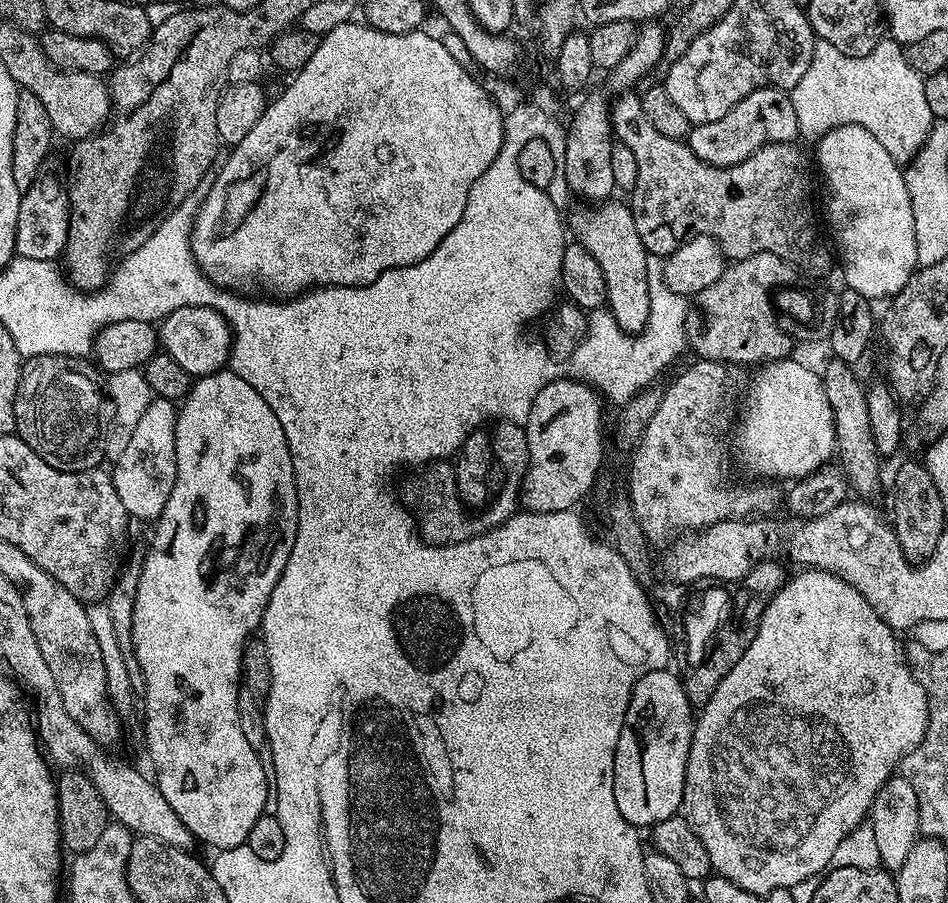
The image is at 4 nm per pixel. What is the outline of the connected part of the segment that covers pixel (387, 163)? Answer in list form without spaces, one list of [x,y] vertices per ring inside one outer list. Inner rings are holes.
[[[349,22],[342,26],[334,26],[334,30],[330,30],[325,36],[320,37],[320,45],[318,50],[314,50],[314,54],[310,57],[310,62],[306,62],[306,66],[302,66],[299,72],[291,77],[292,80],[284,88],[284,93],[277,100],[273,99],[268,107],[264,109],[262,118],[258,118],[254,130],[250,130],[250,134],[246,134],[246,138],[242,138],[242,142],[238,142],[231,149],[232,152],[228,156],[228,161],[220,168],[220,173],[216,176],[216,181],[208,188],[208,193],[204,196],[204,201],[199,201],[196,209],[196,219],[192,222],[192,257],[196,260],[197,266],[204,272],[204,275],[214,284],[227,286],[232,290],[252,290],[257,284],[260,288],[265,288],[265,293],[271,294],[276,298],[291,298],[301,295],[311,289],[321,286],[335,286],[338,288],[357,288],[363,284],[369,284],[378,279],[382,274],[386,274],[386,270],[394,270],[402,266],[414,266],[418,262],[422,262],[431,252],[438,246],[438,242],[442,242],[442,238],[446,238],[446,234],[450,234],[450,230],[454,230],[454,226],[458,226],[458,222],[462,222],[462,214],[466,214],[466,198],[470,198],[470,186],[474,186],[474,182],[478,182],[478,178],[482,178],[482,174],[486,174],[486,170],[490,166],[490,162],[494,162],[494,158],[498,158],[498,150],[502,150],[502,142],[504,141],[504,112],[502,108],[492,101],[492,96],[468,73],[469,69],[465,65],[460,64],[447,51],[443,39],[427,36],[427,31],[417,30],[415,32],[407,32],[406,34],[386,34],[382,30],[374,30],[368,27],[367,23]]]

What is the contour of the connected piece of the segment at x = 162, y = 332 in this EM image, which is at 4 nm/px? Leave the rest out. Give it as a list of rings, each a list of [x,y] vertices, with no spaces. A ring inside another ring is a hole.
[[[182,306],[158,324],[158,344],[165,354],[174,358],[186,374],[193,378],[219,372],[229,363],[232,354],[232,328],[222,313],[206,306]]]

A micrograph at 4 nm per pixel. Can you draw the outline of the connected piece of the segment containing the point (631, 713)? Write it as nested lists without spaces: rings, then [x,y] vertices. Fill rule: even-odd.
[[[659,668],[638,678],[614,754],[614,802],[618,802],[622,818],[626,818],[626,822],[630,822],[633,828],[651,829],[652,825],[681,811],[686,766],[692,745],[693,720],[694,709],[686,698],[684,681],[679,675],[675,676],[668,668]]]

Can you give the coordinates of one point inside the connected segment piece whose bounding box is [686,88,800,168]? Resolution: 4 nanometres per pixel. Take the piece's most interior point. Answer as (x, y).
(766, 117)

